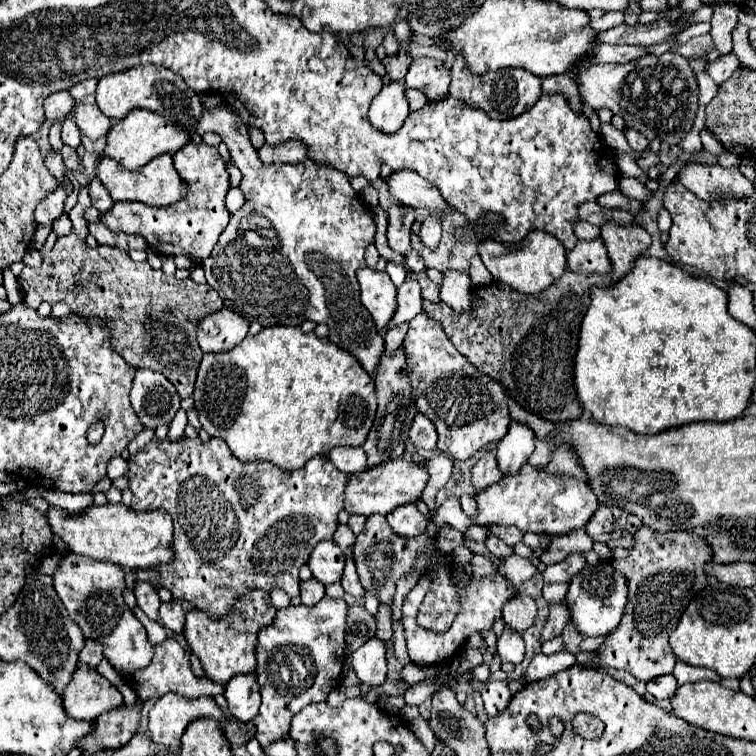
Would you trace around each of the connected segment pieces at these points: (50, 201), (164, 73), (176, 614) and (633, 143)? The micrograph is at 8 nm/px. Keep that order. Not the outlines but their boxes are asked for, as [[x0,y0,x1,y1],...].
[[35,180,73,226],[95,64,203,134],[159,600,185,632],[623,128,649,158]]

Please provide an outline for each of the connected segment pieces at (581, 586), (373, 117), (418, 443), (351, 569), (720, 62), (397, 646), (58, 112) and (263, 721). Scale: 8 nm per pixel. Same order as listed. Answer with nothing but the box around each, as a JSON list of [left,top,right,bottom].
[[565,562,627,636],[369,82,409,132],[411,414,437,450],[341,548,365,598],[707,54,739,84],[393,622,409,666],[45,90,75,120],[257,596,345,748]]

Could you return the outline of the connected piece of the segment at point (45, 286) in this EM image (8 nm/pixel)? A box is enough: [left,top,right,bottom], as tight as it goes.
[17,186,223,398]

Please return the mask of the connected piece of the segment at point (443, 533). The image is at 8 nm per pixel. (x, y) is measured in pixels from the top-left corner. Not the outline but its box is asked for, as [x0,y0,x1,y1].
[435,525,463,553]

